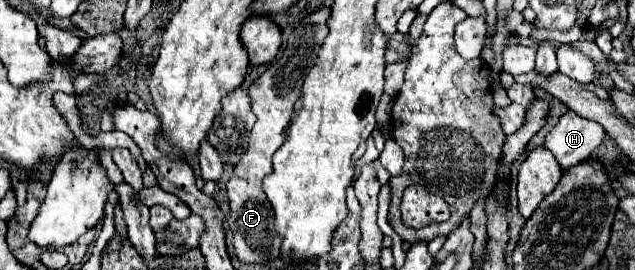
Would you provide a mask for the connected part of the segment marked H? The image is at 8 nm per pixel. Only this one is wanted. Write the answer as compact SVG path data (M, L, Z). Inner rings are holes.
M566 112L548 132L544 148L556 156L562 170L568 170L584 162L602 144L604 136L606 132L598 122Z

